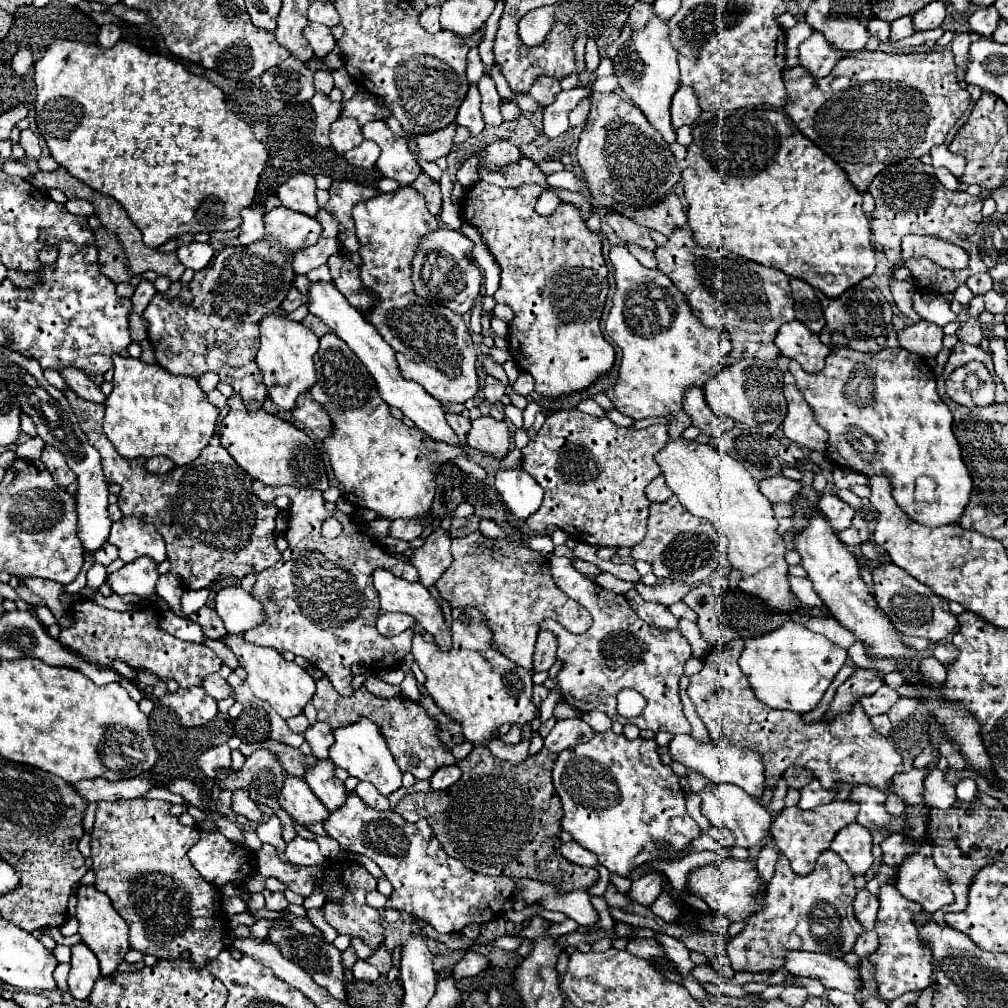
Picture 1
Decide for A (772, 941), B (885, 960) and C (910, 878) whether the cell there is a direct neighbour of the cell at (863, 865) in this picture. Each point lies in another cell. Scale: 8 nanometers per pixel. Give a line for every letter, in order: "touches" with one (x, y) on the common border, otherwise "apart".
A: touches (842, 861)
B: apart
C: apart

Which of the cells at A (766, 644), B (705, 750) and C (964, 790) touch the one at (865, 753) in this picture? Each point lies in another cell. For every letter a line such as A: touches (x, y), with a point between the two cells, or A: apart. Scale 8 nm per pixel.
A: touches (753, 689)
B: touches (749, 748)
C: apart

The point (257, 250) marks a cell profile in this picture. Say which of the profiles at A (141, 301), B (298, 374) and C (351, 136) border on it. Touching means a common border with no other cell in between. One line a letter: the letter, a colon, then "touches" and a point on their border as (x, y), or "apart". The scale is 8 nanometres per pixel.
A: touches (148, 303)
B: touches (258, 350)
C: apart

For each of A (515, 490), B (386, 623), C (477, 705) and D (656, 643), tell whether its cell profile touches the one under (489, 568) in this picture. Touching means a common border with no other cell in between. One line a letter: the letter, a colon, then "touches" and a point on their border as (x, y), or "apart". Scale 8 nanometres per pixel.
A: apart
B: apart
C: touches (493, 636)
D: touches (566, 628)

